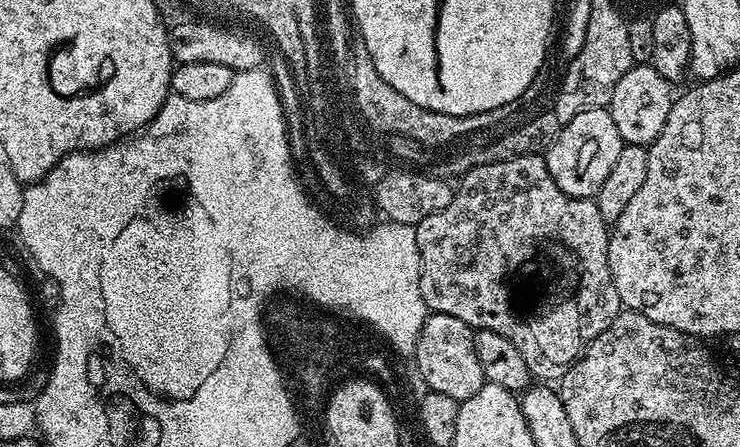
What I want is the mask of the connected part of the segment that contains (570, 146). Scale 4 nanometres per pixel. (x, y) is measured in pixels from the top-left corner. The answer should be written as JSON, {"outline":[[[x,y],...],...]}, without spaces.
{"outline":[[[608,108],[586,110],[563,125],[557,140],[548,148],[548,169],[554,182],[558,182],[558,186],[566,194],[592,198],[610,174],[624,146],[624,139],[618,134],[618,126],[614,126],[614,118]]]}

